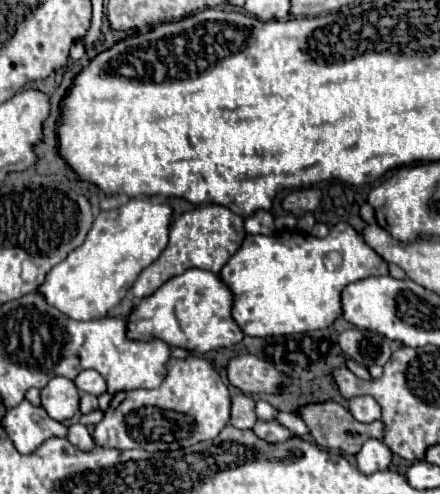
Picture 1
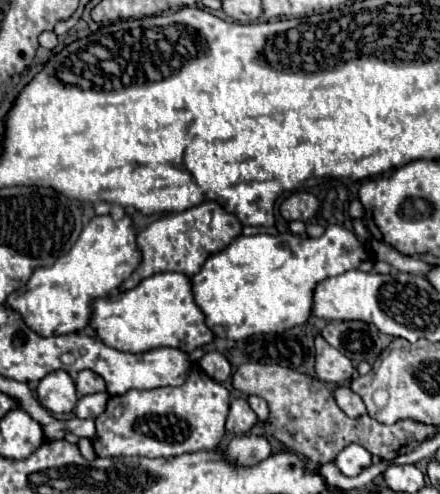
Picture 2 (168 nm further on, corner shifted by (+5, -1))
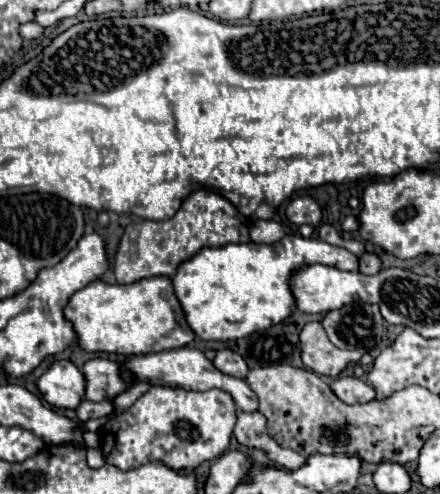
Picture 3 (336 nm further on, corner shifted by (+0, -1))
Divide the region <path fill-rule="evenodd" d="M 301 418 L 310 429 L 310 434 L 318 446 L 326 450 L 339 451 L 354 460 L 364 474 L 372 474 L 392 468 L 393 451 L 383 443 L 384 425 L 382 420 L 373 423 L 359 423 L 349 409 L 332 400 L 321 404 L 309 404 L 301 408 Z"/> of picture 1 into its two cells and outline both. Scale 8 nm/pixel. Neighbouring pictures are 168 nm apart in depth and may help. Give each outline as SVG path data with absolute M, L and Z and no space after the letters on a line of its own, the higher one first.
M332 400L321 404L309 404L301 408L300 414L303 421L308 425L310 434L318 446L326 450L339 451L352 460L354 460L356 454L359 454L360 449L362 449L368 439L383 440L384 438L385 428L382 420L368 424L359 423L354 419L349 409Z
M368 439L359 454L355 455L354 462L364 474L372 474L392 468L393 451L383 443L383 440Z

